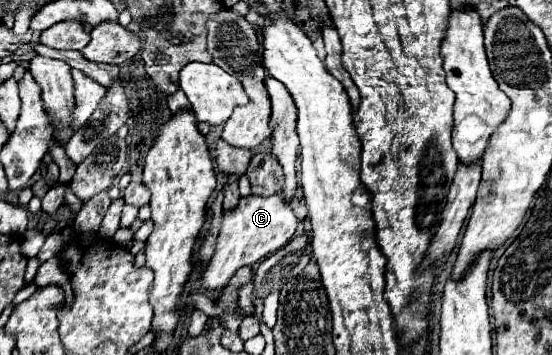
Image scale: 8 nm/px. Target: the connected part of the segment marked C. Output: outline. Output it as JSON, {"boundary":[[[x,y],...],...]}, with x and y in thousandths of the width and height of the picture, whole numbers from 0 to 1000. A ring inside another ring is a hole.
{"boundary":[[[458,546],[447,558],[437,558],[426,592],[404,603],[404,631],[393,665],[393,699],[368,766],[364,800],[382,817],[404,811],[437,749],[466,744],[476,727],[502,710],[505,699],[513,699],[531,670],[538,648],[538,625],[542,620],[531,603],[527,580],[505,546],[495,546],[487,558],[458,552]]]}

